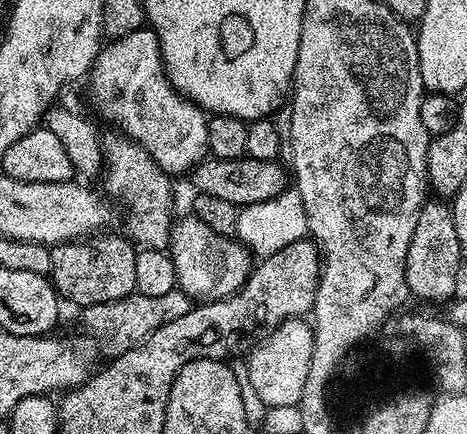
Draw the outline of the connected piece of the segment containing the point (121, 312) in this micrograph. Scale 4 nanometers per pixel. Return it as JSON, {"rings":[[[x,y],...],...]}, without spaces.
{"rings":[[[181,290],[165,293],[165,297],[145,297],[141,294],[126,295],[117,301],[105,301],[101,305],[82,308],[83,323],[88,332],[97,340],[104,356],[124,355],[129,349],[141,345],[161,325],[185,317],[193,306],[193,300]]]}

